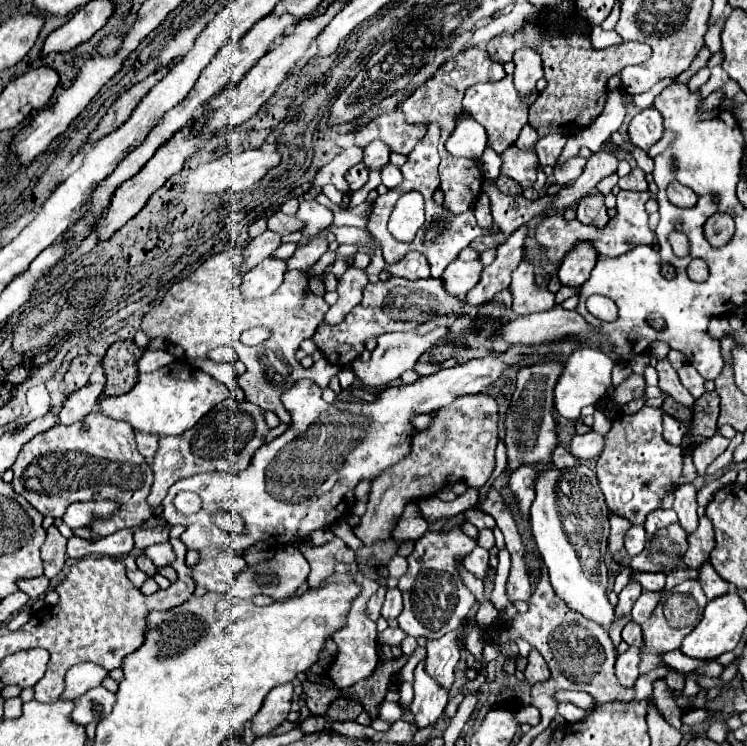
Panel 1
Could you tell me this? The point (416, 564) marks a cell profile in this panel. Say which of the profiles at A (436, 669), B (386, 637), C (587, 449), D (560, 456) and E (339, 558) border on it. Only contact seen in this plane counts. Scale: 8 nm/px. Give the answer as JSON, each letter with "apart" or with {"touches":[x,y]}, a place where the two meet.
{"A":{"touches":[443,635]},"B":{"touches":[402,630]},"C":"apart","D":"apart","E":"apart"}

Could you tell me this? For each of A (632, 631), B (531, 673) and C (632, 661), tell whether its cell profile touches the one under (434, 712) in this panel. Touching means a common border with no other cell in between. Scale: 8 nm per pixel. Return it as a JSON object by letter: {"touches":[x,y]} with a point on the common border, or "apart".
{"A":"apart","B":"apart","C":"apart"}

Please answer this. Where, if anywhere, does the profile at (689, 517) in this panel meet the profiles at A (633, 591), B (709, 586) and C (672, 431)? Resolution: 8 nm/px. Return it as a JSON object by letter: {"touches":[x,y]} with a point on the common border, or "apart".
{"A":"apart","B":"apart","C":"apart"}

